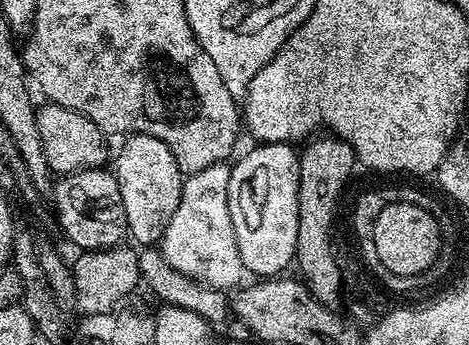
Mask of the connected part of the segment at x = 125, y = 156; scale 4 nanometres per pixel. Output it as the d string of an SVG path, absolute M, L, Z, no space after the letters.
M135 133L124 138L121 150L116 150L117 169L115 176L119 183L119 195L123 195L123 211L125 212L125 227L130 238L134 237L141 247L153 247L160 242L161 237L167 231L167 223L171 223L171 215L175 215L175 207L179 207L179 195L181 194L181 182L183 174L181 168L175 163L175 155L155 135L143 135Z

